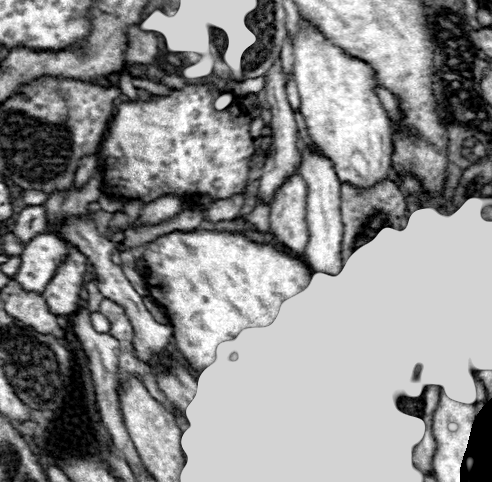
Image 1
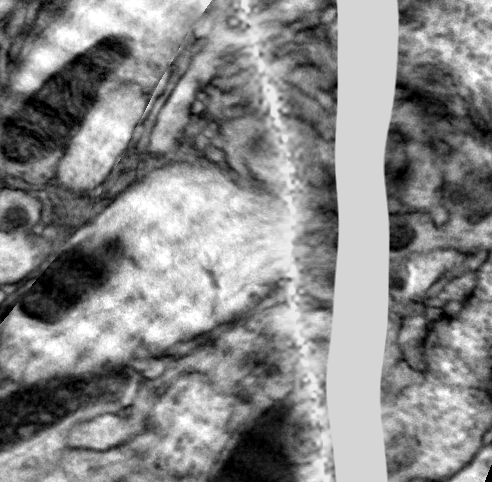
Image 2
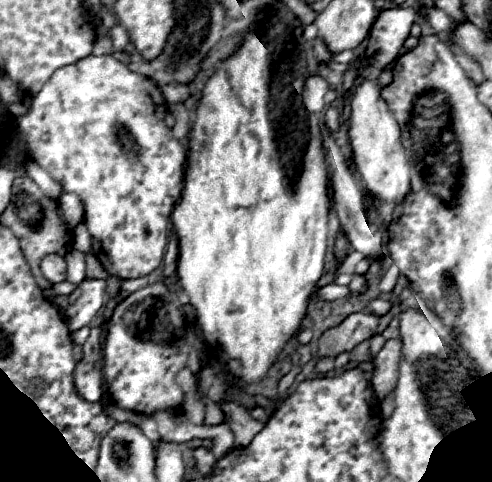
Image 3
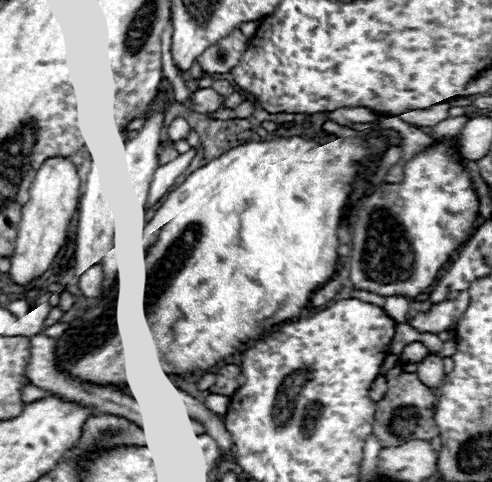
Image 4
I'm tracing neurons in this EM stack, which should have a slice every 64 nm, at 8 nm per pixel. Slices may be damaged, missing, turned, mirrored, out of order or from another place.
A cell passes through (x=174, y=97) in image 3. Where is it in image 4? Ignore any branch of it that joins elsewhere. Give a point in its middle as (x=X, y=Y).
(x=217, y=403)

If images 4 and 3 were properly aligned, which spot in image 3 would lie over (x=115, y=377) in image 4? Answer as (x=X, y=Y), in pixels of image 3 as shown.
(x=240, y=71)

